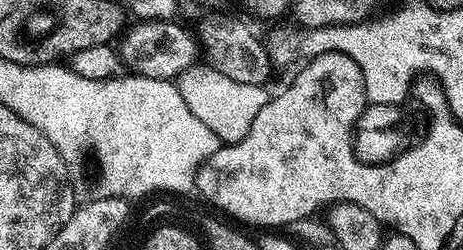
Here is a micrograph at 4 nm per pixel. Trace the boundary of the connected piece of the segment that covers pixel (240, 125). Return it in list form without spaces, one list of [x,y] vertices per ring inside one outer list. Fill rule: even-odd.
[[[196,64],[179,75],[176,82],[178,91],[188,108],[212,129],[221,143],[239,142],[251,130],[256,113],[267,103],[269,91],[263,86],[241,84],[212,66],[202,65]]]

